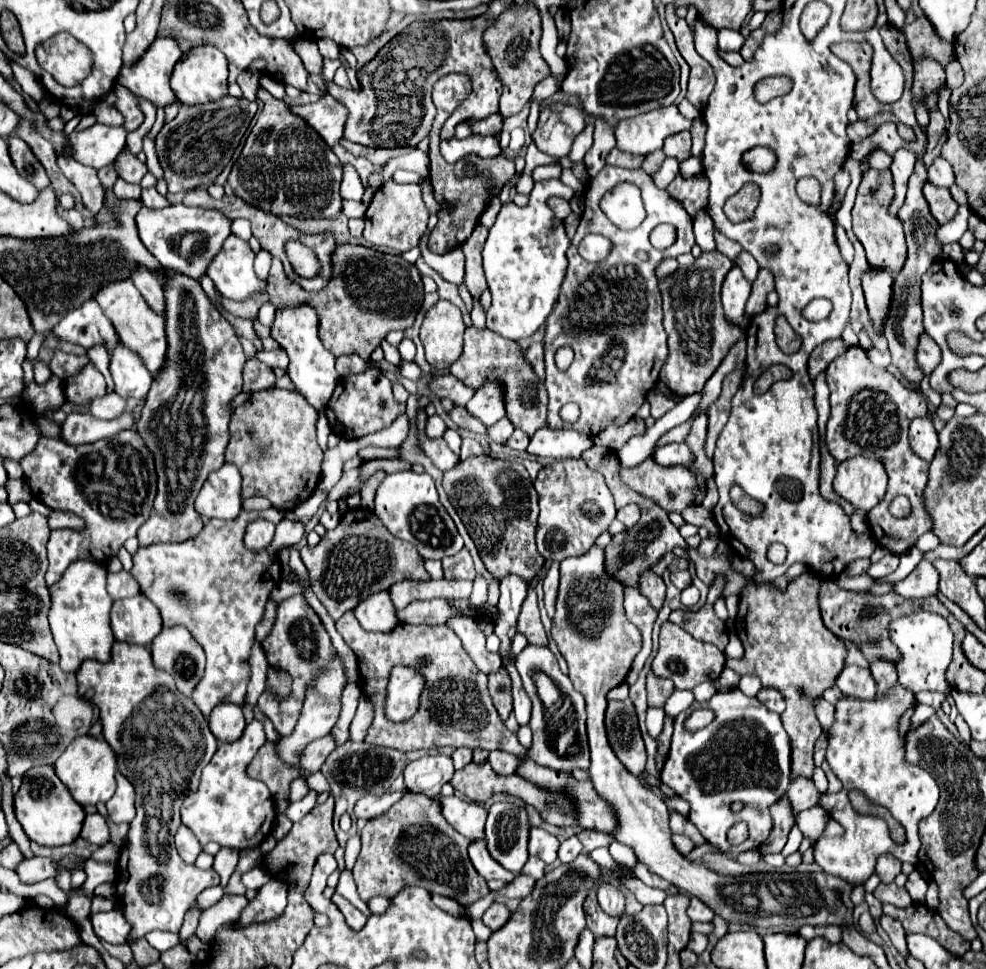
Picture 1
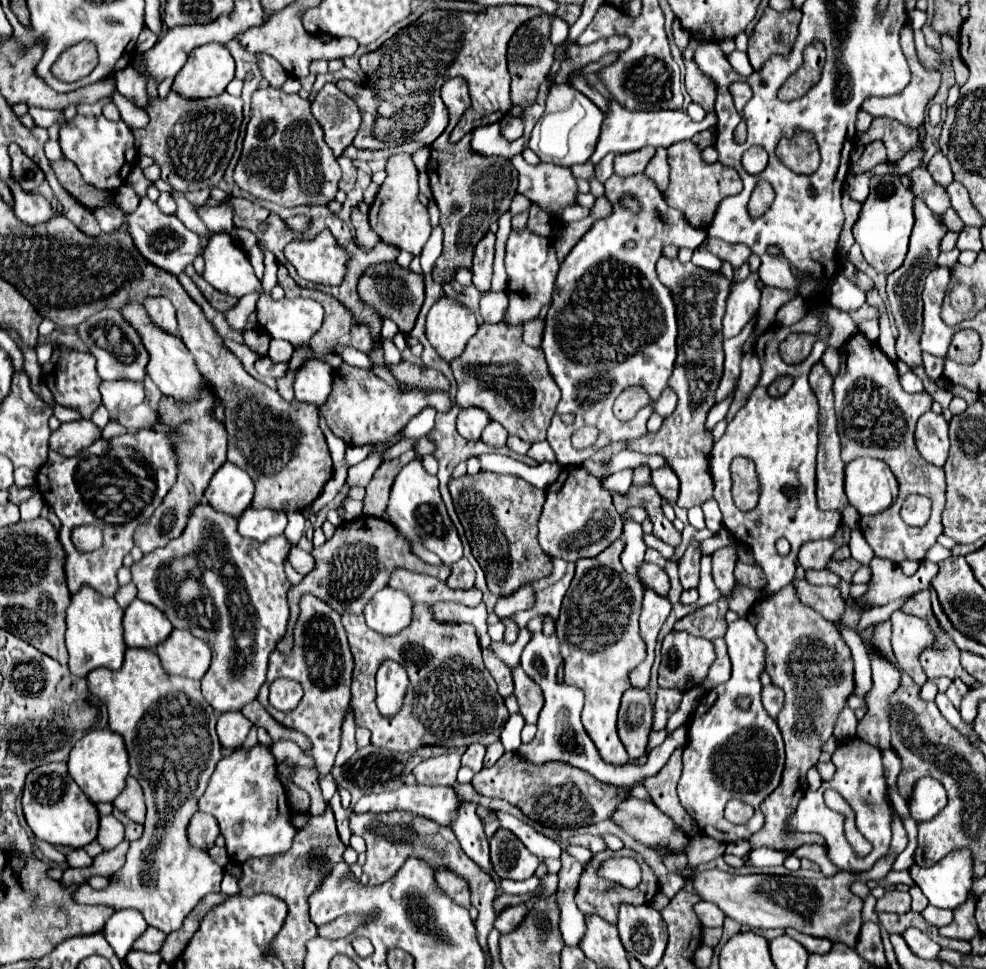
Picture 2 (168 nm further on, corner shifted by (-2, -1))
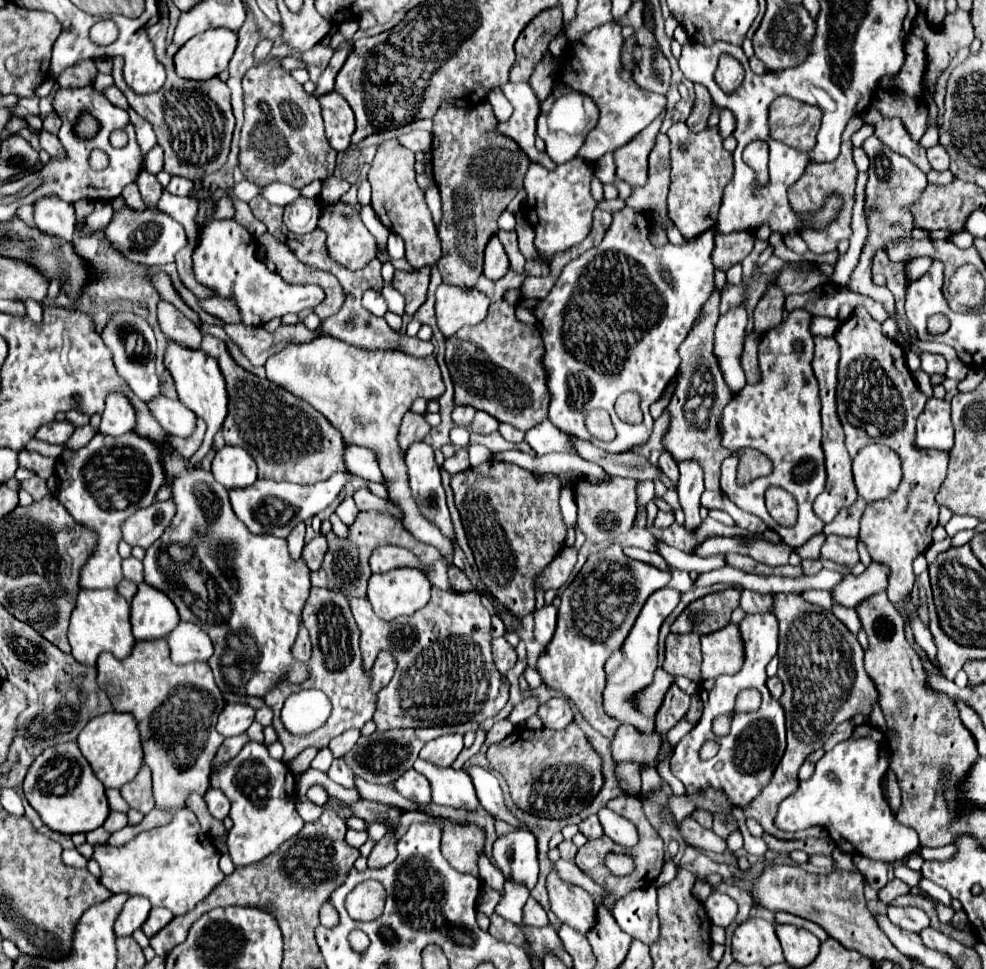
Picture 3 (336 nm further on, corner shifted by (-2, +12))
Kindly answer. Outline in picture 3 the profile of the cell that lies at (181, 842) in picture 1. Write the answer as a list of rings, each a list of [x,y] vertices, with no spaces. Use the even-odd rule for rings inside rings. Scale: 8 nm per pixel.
[[[211,789],[207,793],[207,807],[209,807],[209,813],[215,817],[215,819],[225,819],[229,815],[229,809],[231,809],[231,803],[229,799],[225,797],[223,791],[217,791],[217,789]]]

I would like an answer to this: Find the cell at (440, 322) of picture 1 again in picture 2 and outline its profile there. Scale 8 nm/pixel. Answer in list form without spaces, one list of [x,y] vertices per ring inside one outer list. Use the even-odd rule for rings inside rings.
[[[439,298],[427,314],[427,340],[445,362],[461,356],[467,340],[475,334],[475,330],[475,314],[453,298]]]

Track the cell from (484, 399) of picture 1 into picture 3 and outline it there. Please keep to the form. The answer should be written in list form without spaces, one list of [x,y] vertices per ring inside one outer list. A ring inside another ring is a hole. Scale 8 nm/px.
[[[457,405],[451,413],[451,419],[455,425],[461,425],[461,427],[469,427],[469,423],[473,421],[475,417],[475,409],[473,407],[467,407],[467,405]]]

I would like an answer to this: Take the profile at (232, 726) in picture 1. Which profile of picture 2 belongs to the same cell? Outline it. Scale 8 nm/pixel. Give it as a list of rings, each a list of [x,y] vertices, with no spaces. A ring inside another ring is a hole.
[[[225,712],[217,720],[217,736],[223,748],[235,750],[243,744],[245,736],[251,730],[251,722],[241,712]]]

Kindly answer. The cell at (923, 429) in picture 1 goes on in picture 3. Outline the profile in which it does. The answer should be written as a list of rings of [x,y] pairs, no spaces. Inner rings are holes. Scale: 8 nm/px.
[[[931,397],[917,419],[917,445],[949,451],[953,447],[951,405],[947,399]]]

